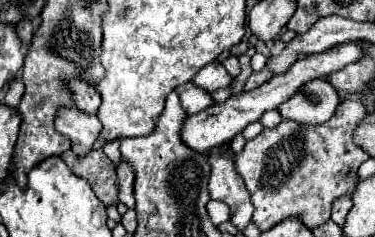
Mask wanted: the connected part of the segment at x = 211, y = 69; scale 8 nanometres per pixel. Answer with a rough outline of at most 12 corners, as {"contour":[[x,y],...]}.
{"contour":[[210,62],[190,82],[206,92],[230,86],[232,76]]}

